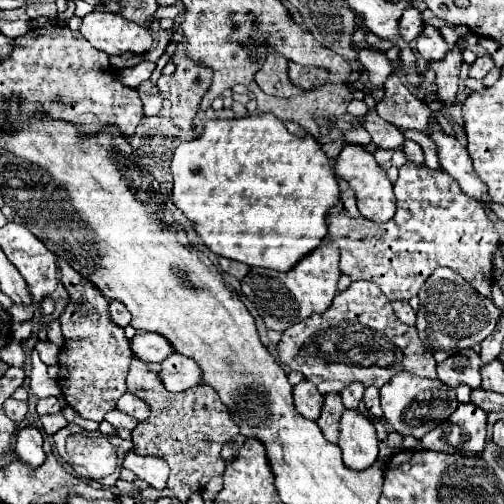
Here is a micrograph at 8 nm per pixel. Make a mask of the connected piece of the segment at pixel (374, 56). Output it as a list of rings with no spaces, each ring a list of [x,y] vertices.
[[[364,48],[359,51],[358,60],[368,73],[373,86],[384,87],[385,79],[389,77],[389,61],[385,54]]]

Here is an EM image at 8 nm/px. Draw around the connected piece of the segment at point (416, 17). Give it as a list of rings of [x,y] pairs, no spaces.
[[[415,7],[405,9],[405,13],[403,13],[401,21],[399,21],[399,33],[403,35],[403,39],[407,43],[413,41],[415,37],[419,37],[419,33],[423,31],[423,27],[425,27],[425,21],[423,21],[421,11],[415,9]]]

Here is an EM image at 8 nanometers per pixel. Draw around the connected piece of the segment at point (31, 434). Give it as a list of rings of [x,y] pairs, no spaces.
[[[27,425],[17,433],[17,443],[15,443],[15,451],[19,453],[19,459],[25,461],[27,465],[39,467],[45,461],[45,453],[43,453],[43,435],[41,429]]]

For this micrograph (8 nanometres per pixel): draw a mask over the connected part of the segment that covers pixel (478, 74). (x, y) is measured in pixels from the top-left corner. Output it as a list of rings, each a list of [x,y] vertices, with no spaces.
[[[489,55],[479,57],[479,59],[469,67],[469,77],[473,77],[473,79],[483,79],[491,69],[493,69],[493,59],[491,59]]]

